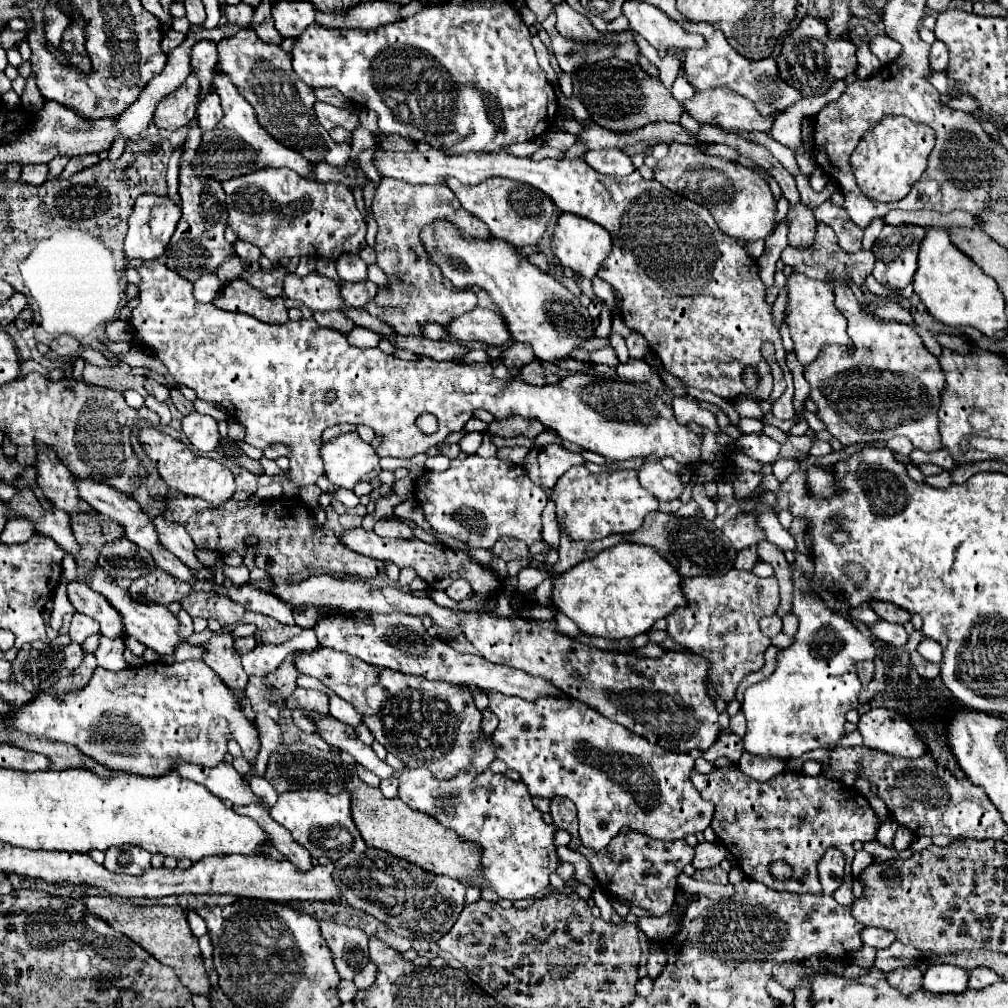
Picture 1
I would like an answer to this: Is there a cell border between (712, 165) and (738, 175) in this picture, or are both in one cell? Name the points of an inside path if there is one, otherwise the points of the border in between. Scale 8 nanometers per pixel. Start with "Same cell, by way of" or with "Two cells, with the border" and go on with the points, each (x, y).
Same cell, by way of (725, 168)

